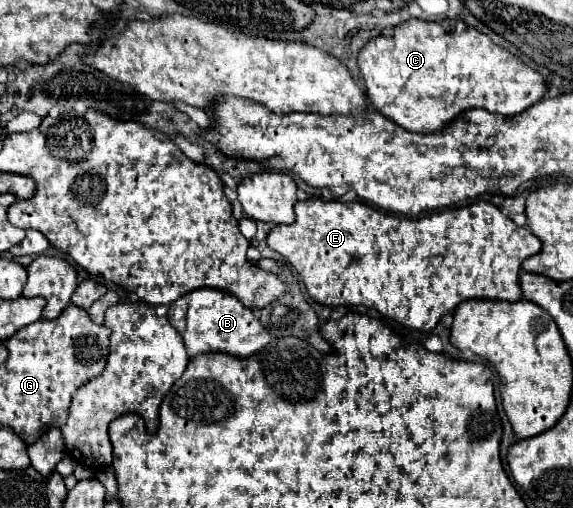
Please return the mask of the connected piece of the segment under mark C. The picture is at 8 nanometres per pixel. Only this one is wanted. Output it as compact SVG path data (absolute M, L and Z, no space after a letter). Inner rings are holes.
M408 19L396 25L390 37L378 35L370 39L360 49L358 69L374 109L384 113L388 119L396 121L400 127L416 133L438 131L444 127L444 123L452 121L462 111L472 107L512 117L538 103L546 93L546 81L538 71L534 71L516 55L498 47L486 35L482 35L480 31L476 31L460 19L444 19L434 23Z

